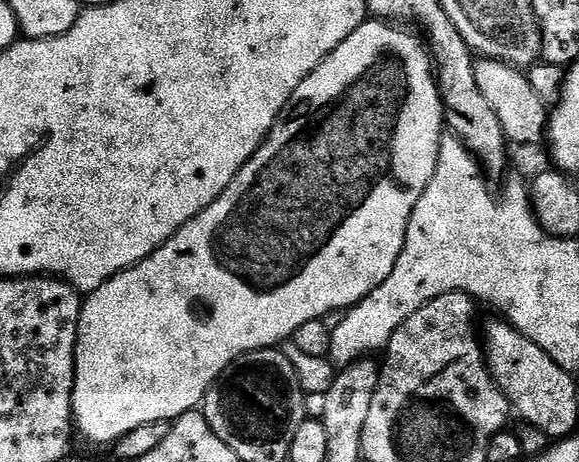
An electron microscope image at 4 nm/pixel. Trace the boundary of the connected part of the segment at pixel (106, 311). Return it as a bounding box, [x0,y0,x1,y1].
[74,18,446,445]

